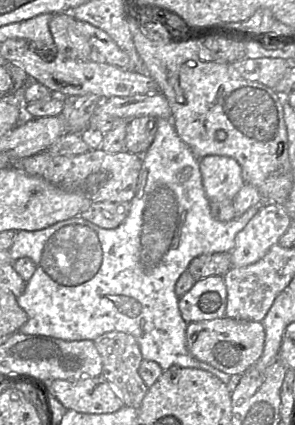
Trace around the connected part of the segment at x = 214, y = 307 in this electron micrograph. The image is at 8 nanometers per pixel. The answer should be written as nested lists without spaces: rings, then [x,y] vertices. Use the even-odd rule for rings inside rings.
[[[223,276],[198,280],[179,298],[178,306],[186,323],[226,317],[227,288]]]

